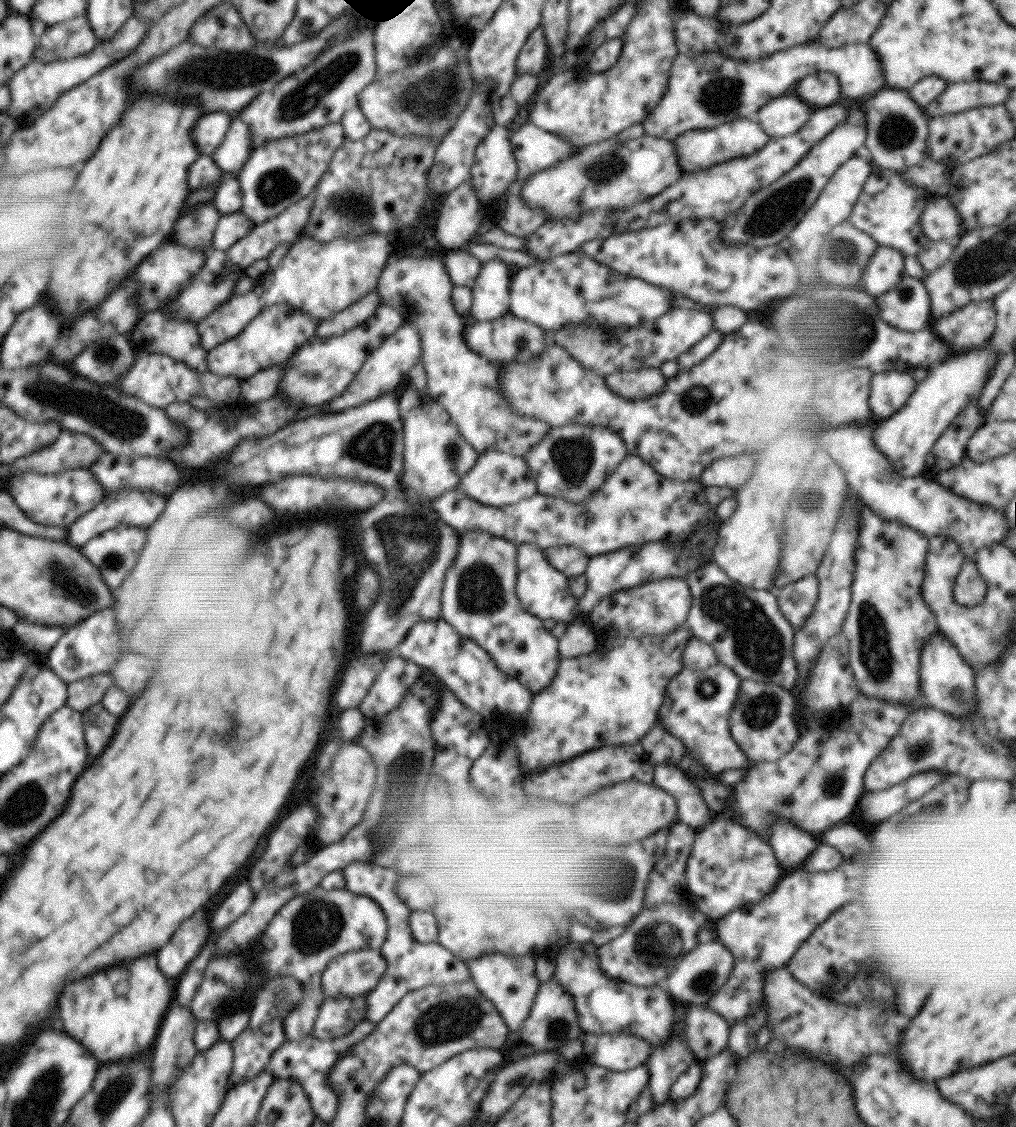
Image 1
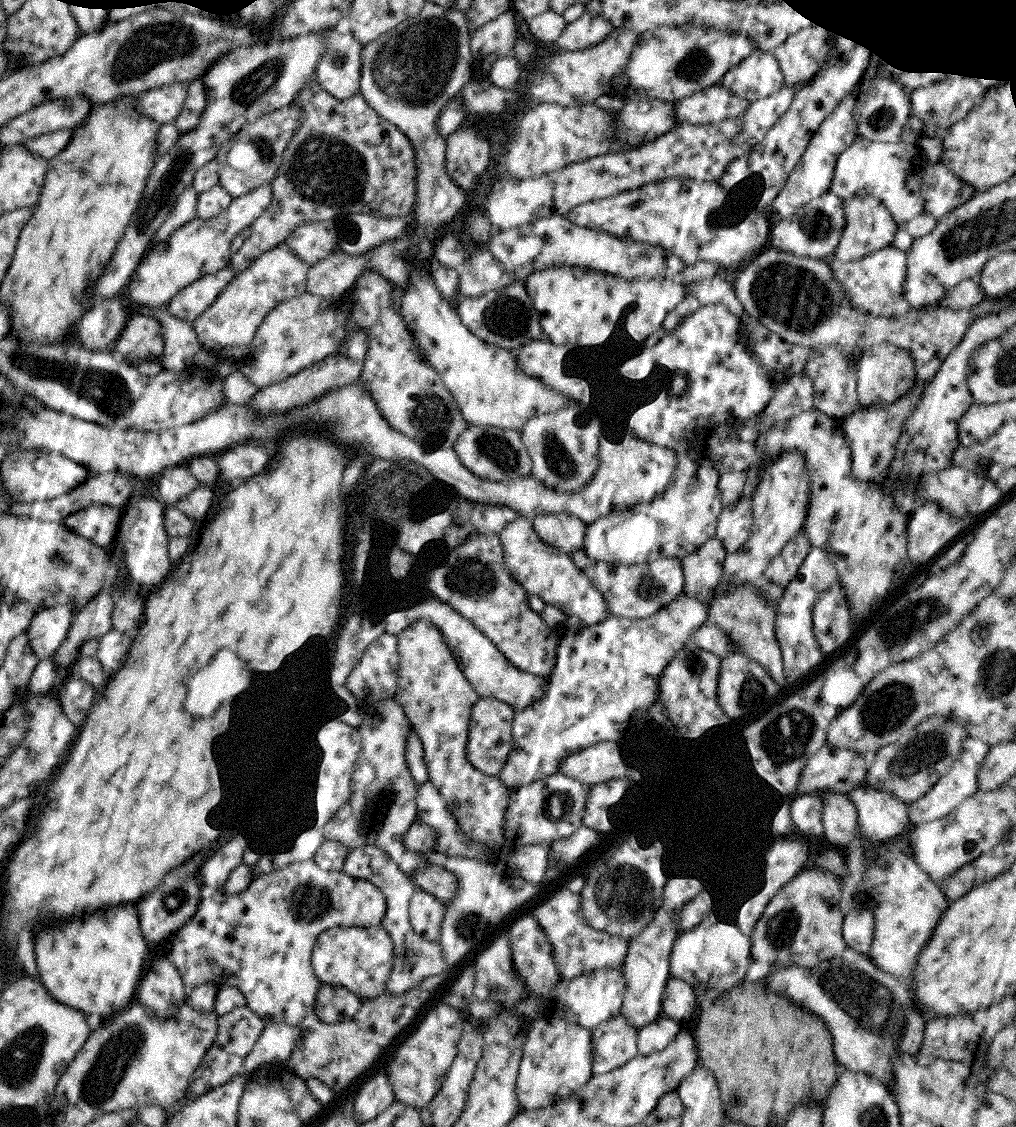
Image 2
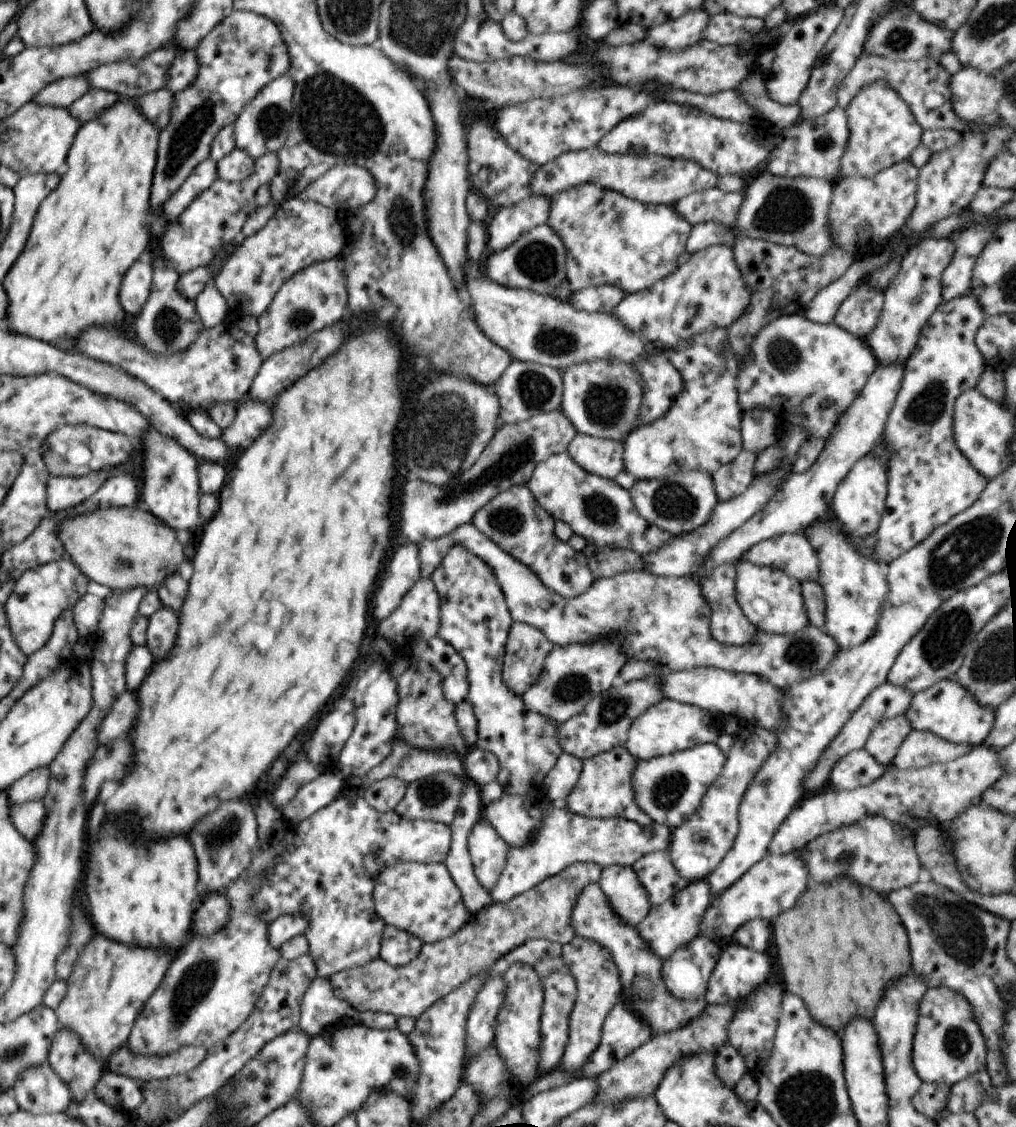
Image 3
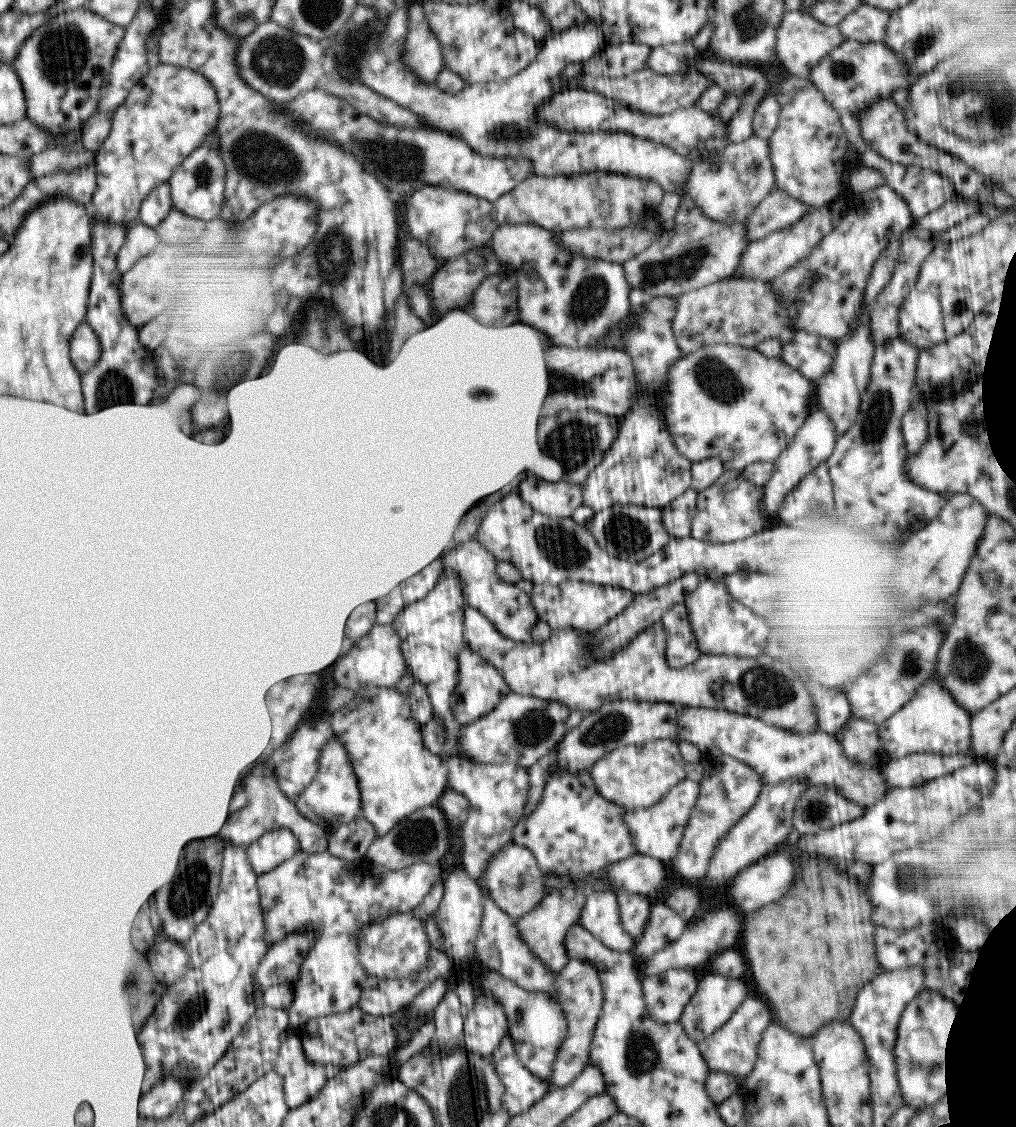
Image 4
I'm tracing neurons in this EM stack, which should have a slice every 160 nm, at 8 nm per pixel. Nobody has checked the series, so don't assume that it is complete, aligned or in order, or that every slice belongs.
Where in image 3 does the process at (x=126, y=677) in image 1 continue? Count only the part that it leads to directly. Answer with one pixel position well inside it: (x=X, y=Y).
(x=163, y=627)

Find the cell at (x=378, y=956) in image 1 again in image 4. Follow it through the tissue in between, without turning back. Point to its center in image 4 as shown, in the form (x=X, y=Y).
(x=398, y=946)

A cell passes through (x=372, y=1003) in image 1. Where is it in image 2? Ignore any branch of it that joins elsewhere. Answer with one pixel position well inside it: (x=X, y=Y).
(x=415, y=959)

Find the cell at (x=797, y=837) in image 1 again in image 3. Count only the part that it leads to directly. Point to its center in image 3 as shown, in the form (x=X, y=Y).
(x=858, y=769)

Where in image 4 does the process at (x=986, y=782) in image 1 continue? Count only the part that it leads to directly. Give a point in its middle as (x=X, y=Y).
(x=990, y=726)

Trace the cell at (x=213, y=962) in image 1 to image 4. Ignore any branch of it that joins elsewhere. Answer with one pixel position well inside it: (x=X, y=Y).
(x=336, y=899)

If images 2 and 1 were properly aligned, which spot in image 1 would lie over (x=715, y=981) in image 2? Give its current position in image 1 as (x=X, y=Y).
(x=742, y=1023)

